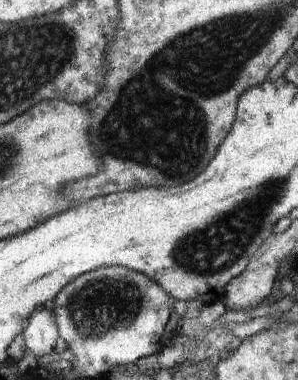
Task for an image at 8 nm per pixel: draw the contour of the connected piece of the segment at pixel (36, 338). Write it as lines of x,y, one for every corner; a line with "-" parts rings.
40,309
32,313
28,321
28,327
23,330
27,350
36,357
49,356
59,338
55,316
48,309

